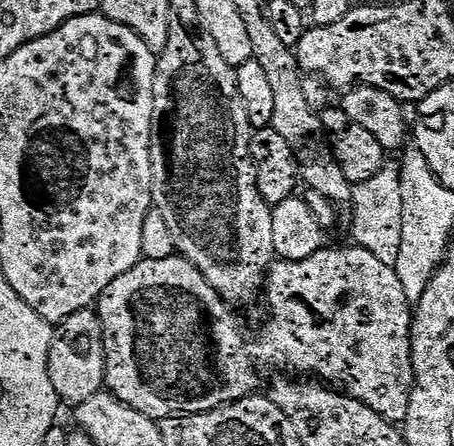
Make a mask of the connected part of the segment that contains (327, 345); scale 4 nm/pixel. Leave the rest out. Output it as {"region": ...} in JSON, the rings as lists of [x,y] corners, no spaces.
{"region":[[[324,247],[313,255],[309,255],[309,259],[276,260],[275,264],[271,266],[265,282],[265,297],[267,293],[267,301],[271,304],[271,313],[275,318],[264,327],[263,334],[259,337],[260,346],[243,338],[243,329],[239,326],[238,319],[231,314],[232,306],[224,301],[221,295],[217,295],[217,291],[213,291],[213,287],[209,287],[205,275],[201,275],[201,271],[197,271],[197,267],[193,267],[193,263],[189,263],[184,257],[178,255],[169,259],[138,261],[133,268],[125,271],[125,275],[113,279],[113,283],[109,283],[109,287],[99,296],[97,302],[97,312],[101,319],[103,342],[105,343],[106,392],[114,395],[121,403],[133,407],[133,411],[141,411],[141,415],[152,417],[154,421],[158,422],[167,417],[181,417],[188,413],[211,413],[215,409],[220,409],[222,405],[231,405],[235,401],[252,396],[258,390],[255,389],[259,385],[259,373],[255,370],[255,357],[261,356],[264,349],[271,356],[273,364],[284,365],[285,368],[292,369],[292,371],[287,371],[295,375],[314,375],[320,382],[331,387],[338,387],[345,391],[346,396],[365,403],[365,407],[377,411],[377,415],[381,415],[387,421],[402,423],[409,411],[411,390],[415,388],[415,368],[411,362],[413,302],[405,299],[405,287],[401,287],[401,279],[397,279],[395,267],[385,266],[380,259],[363,248],[352,248],[330,249],[330,247]]]}

